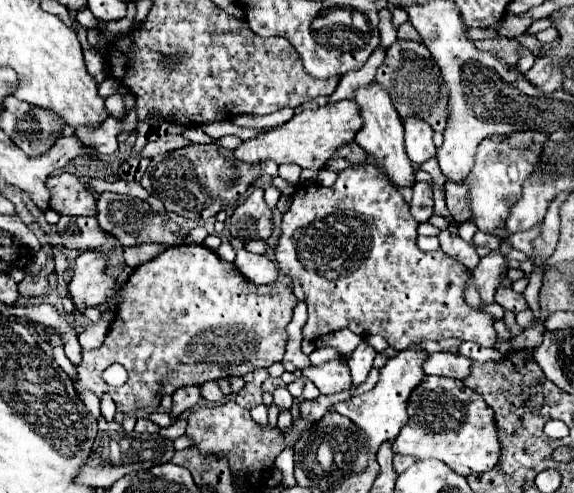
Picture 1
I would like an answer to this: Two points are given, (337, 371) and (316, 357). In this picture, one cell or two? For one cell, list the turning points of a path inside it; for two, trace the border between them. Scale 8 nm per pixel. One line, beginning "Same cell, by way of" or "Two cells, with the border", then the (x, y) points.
Two cells, with the border (311, 365), (321, 366), (327, 364), (328, 362), (331, 362), (332, 360), (346, 362)

